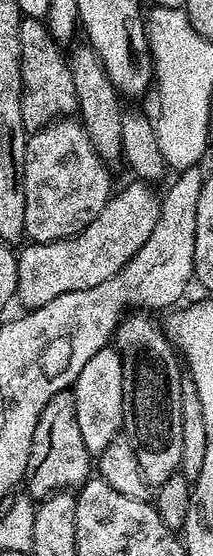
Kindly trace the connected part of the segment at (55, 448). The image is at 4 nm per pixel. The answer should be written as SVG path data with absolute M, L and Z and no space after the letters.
M71 389L58 392L58 396L53 396L46 403L46 408L42 408L42 416L38 416L23 485L28 486L30 497L43 500L52 494L68 492L83 486L93 470L93 459L86 444L82 444L82 431L78 428L75 393Z

